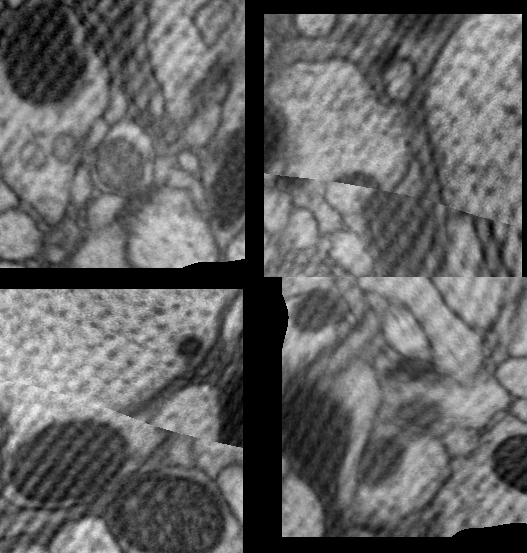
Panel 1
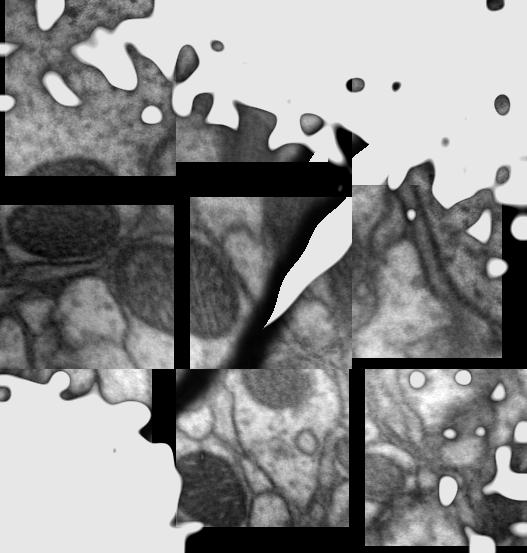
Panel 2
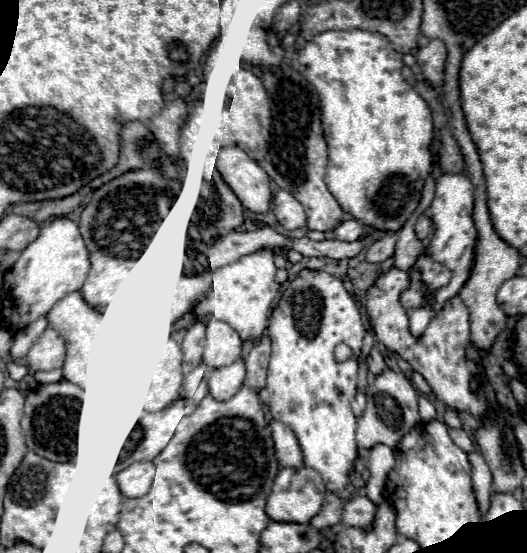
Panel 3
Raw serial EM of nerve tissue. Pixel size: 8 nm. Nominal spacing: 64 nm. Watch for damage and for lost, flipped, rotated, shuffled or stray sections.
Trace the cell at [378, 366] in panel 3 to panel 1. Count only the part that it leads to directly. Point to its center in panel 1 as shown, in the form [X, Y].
[119, 104]

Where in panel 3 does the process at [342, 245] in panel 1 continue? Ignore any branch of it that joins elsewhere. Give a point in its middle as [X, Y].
[350, 231]

